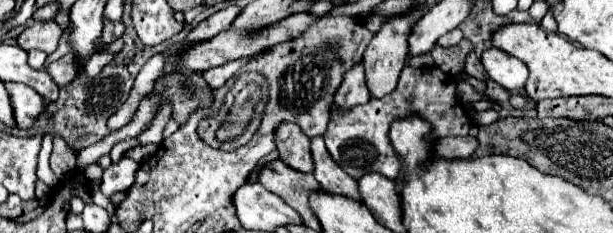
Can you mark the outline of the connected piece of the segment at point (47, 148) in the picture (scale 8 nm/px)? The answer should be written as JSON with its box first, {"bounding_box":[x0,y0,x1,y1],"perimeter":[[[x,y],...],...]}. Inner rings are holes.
{"bounding_box":[37,133,59,188],"perimeter":[[[46,133],[41,143],[41,150],[38,155],[37,177],[50,188],[54,188],[59,180],[50,168],[49,159],[53,148],[51,133]]]}

